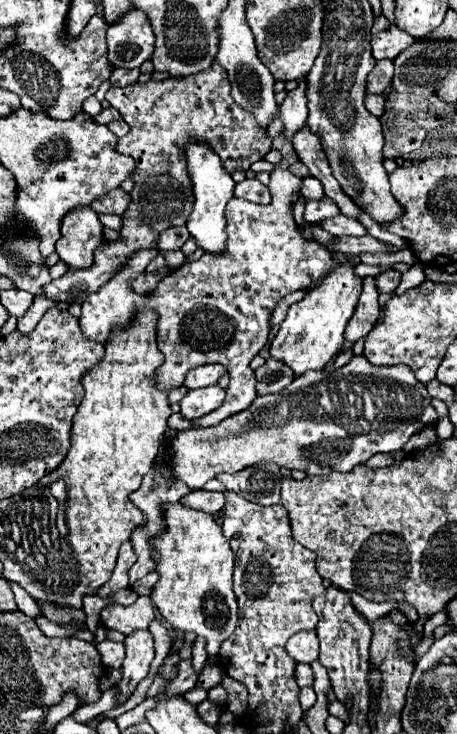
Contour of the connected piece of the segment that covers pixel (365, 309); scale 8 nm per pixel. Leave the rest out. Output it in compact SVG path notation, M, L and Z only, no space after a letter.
M371 276L365 278L363 292L361 292L359 304L355 308L353 320L349 320L349 328L345 330L347 342L357 342L359 338L365 338L379 318L379 294L377 294L373 280L375 278L371 278Z

